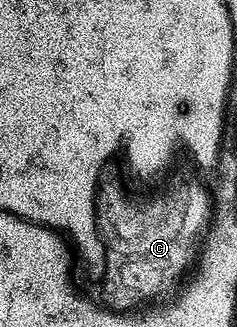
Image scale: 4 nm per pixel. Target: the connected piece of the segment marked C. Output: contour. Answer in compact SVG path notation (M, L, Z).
M105 180L97 190L96 229L99 231L104 249L120 249L120 253L112 253L112 257L103 259L103 304L136 311L169 298L181 286L180 281L186 273L187 265L191 266L197 260L198 246L209 232L208 225L210 226L213 208L209 188L207 191L200 183L176 181L156 197L148 197L145 201L132 201L126 197L123 187L118 182Z

